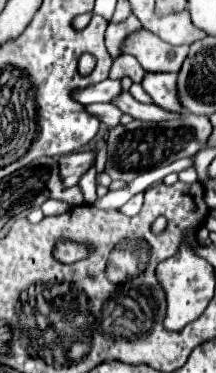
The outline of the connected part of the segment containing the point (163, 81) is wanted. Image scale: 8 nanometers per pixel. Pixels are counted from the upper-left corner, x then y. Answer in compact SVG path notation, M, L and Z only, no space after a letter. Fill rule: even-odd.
M146 74L142 88L150 94L152 102L162 110L186 114L186 108L180 104L178 88L176 88L178 74Z

